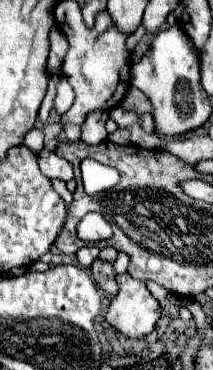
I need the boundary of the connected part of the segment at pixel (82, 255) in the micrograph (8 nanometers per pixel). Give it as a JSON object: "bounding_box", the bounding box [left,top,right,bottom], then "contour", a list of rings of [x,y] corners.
{"bounding_box":[77,245,99,269],"contour":[[[87,245],[87,247],[83,247],[83,249],[77,251],[77,261],[79,261],[81,267],[85,267],[85,269],[89,269],[91,263],[93,263],[97,257],[99,257],[99,247],[97,247],[97,245]]]}

